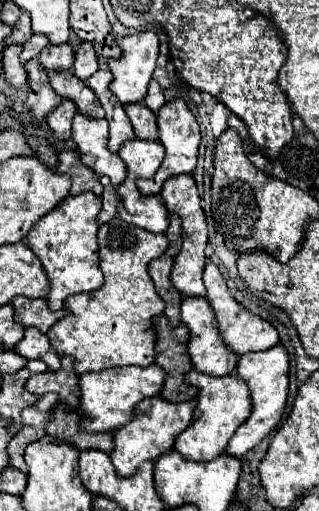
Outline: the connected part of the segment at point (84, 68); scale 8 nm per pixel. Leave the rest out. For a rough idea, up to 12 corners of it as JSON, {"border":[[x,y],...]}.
{"border":[[90,42],[76,50],[74,74],[88,80],[98,70],[98,58]]}

